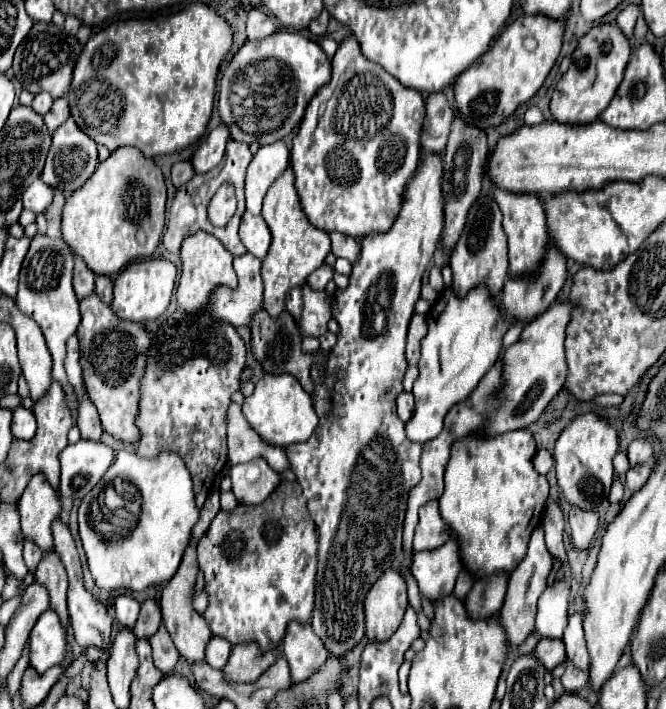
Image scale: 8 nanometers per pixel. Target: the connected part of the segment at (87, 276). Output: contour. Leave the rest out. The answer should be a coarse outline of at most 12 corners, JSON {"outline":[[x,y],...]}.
{"outline":[[74,258],[74,290],[82,300],[94,292],[94,272]]}

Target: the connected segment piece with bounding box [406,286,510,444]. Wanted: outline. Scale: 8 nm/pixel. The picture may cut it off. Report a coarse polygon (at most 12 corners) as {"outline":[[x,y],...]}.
{"outline":[[486,286],[428,312],[416,410],[424,444],[502,352],[510,322]]}

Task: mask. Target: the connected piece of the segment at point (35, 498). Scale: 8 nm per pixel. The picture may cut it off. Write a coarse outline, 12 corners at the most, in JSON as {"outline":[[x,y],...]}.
{"outline":[[32,476],[20,498],[22,536],[52,550],[56,490]]}

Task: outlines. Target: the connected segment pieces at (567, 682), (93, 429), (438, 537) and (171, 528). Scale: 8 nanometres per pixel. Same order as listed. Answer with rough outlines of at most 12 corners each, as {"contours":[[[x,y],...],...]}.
{"contours":[[[564,660],[562,684],[568,692],[588,688],[588,674]],[[88,398],[78,406],[82,438],[100,442],[104,430]],[[438,500],[420,510],[414,552],[434,550],[450,540]],[[120,450],[104,474],[142,494],[136,528],[102,540],[78,514],[102,590],[178,570],[198,522],[190,470],[170,450]]]}

